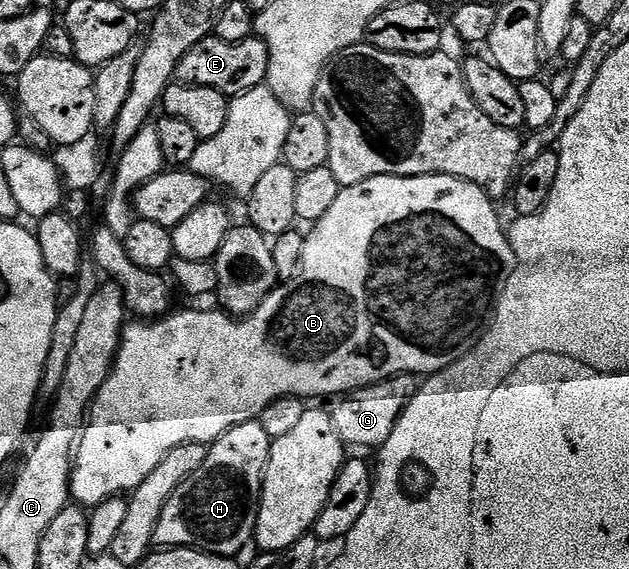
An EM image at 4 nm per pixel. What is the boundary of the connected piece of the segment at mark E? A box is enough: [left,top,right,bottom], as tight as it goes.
[174,36,269,96]

